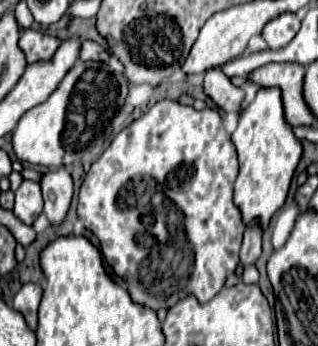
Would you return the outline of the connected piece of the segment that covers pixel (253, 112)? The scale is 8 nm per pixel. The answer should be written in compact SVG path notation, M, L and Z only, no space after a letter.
M260 88L256 92L256 98L240 112L240 122L232 134L232 142L240 160L240 174L234 186L234 202L240 206L244 222L260 218L262 228L266 228L272 214L286 202L294 170L302 156L302 144L284 118L280 88Z

